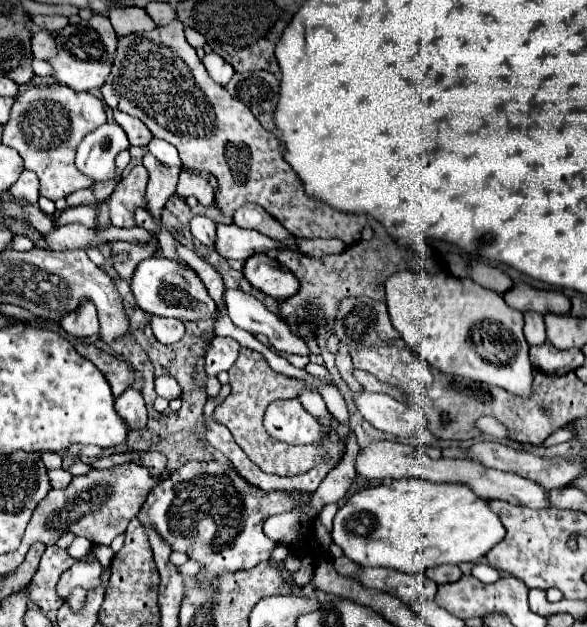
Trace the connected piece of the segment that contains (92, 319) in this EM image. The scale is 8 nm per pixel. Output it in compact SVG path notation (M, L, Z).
M82 303L78 311L72 311L70 315L60 319L60 327L76 337L90 337L98 333L98 315L96 315L94 303Z

